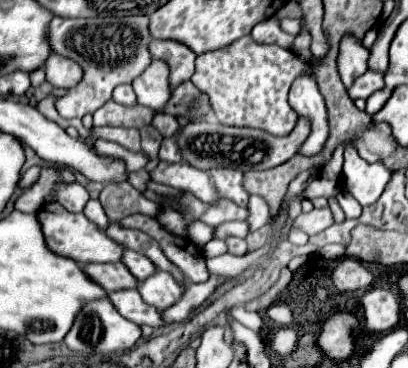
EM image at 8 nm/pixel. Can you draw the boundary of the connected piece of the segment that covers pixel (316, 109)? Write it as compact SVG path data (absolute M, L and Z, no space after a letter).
M310 71L308 75L302 75L300 79L296 79L296 83L292 83L290 103L292 103L292 109L300 117L306 117L310 121L310 135L298 149L298 155L314 157L322 153L324 143L328 141L328 135L330 135L328 109L326 109L324 97L318 91L318 85L312 79Z

